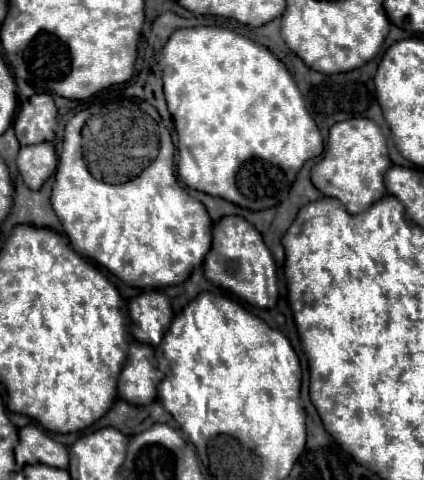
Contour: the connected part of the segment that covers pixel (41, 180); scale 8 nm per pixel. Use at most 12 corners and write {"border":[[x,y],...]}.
{"border":[[49,142],[23,146],[17,168],[31,190],[39,190],[57,168]]}

